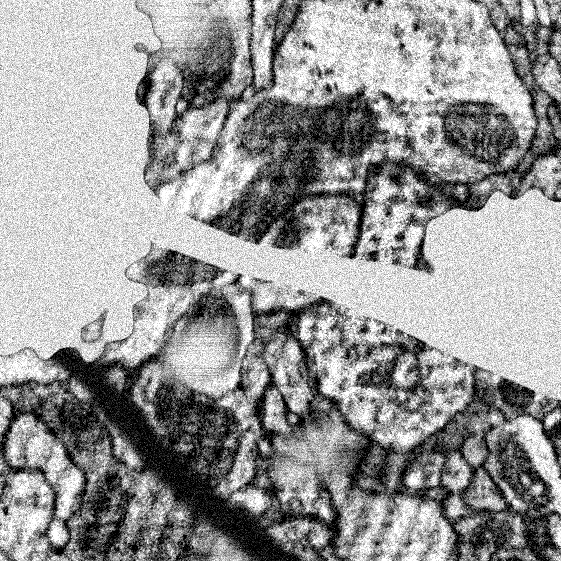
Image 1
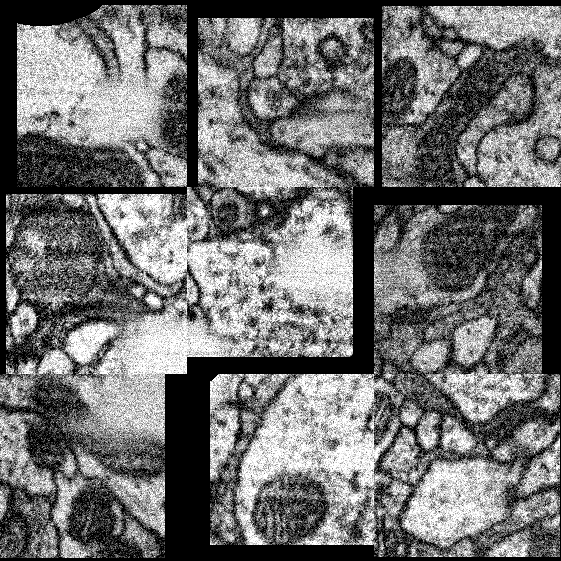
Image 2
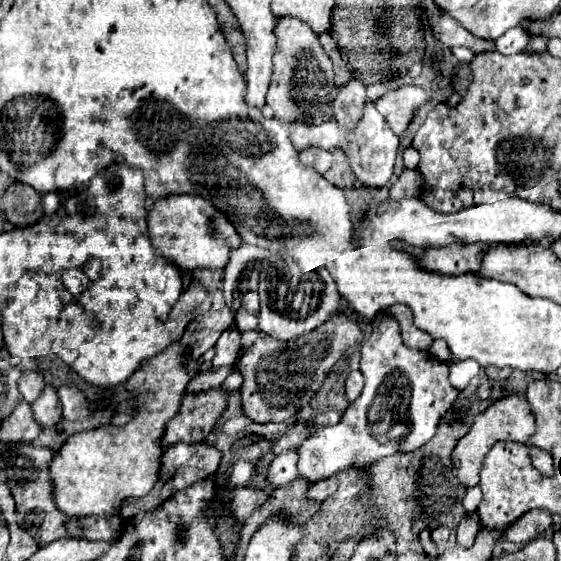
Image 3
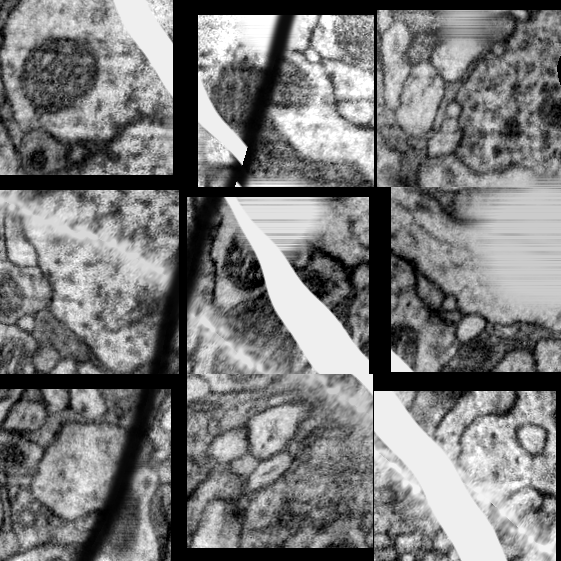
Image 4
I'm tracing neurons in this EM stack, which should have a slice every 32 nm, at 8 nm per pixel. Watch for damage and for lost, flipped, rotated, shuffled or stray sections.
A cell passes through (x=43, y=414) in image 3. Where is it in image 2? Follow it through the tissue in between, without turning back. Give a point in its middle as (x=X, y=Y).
(x=428, y=435)

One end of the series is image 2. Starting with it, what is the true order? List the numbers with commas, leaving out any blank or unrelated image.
2, 4, 1, 3

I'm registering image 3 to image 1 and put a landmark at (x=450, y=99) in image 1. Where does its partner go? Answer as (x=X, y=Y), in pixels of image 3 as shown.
(x=58, y=90)

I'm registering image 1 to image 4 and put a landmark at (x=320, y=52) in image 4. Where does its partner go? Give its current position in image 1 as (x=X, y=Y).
(x=244, y=85)

